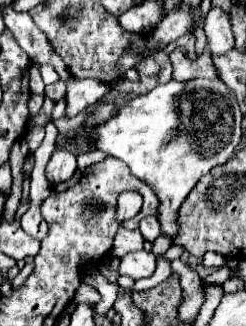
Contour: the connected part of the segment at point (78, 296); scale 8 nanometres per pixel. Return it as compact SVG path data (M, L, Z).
M81 283L75 292L75 299L72 301L72 304L76 301L85 301L95 307L100 299L99 293L94 288Z

